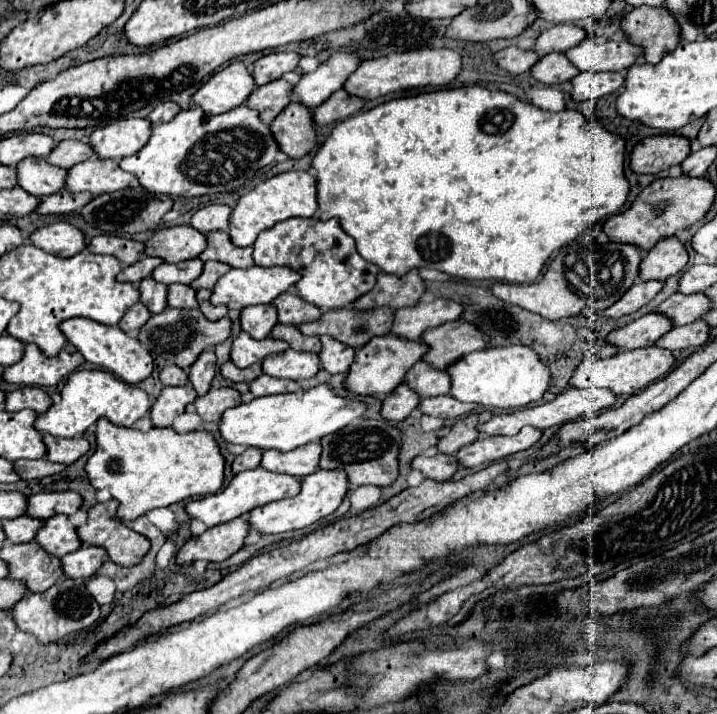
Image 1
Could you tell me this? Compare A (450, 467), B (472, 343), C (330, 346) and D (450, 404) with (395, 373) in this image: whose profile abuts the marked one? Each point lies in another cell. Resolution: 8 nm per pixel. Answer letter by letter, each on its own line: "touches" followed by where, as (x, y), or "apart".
A: apart
B: touches (427, 347)
C: touches (352, 361)
D: apart

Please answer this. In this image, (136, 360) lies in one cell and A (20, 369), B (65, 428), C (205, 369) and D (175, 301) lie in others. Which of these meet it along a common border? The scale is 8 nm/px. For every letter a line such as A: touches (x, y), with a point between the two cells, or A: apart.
A: touches (78, 351)
B: touches (114, 375)
C: apart
D: apart

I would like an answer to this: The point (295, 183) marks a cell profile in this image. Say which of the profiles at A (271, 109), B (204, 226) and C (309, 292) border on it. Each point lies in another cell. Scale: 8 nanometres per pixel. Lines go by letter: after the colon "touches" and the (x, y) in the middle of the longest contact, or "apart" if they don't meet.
A: apart
B: touches (228, 219)
C: touches (280, 222)

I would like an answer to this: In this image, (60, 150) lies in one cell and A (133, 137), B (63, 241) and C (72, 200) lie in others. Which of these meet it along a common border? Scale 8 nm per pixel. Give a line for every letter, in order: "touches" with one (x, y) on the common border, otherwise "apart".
A: touches (90, 147)
B: apart
C: apart

